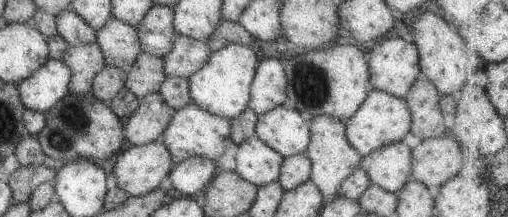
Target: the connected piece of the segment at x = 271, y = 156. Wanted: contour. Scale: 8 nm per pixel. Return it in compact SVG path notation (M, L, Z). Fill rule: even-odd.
M251 135L247 140L240 142L235 153L234 171L247 182L256 187L277 180L280 173L280 164L283 157L257 137Z

